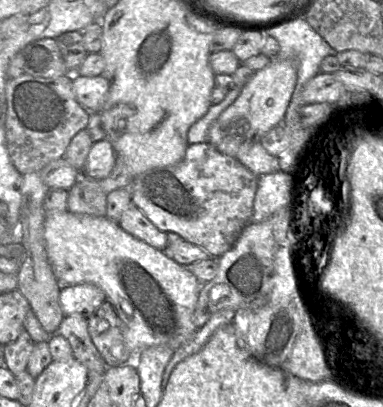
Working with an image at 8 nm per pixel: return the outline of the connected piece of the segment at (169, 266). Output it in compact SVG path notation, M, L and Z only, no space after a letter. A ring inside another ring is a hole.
M69 210L45 216L44 238L52 271L61 286L91 283L104 291L117 313L131 361L153 346L165 345L175 351L196 333L193 314L201 283L163 251L127 233L106 216L74 214Z

